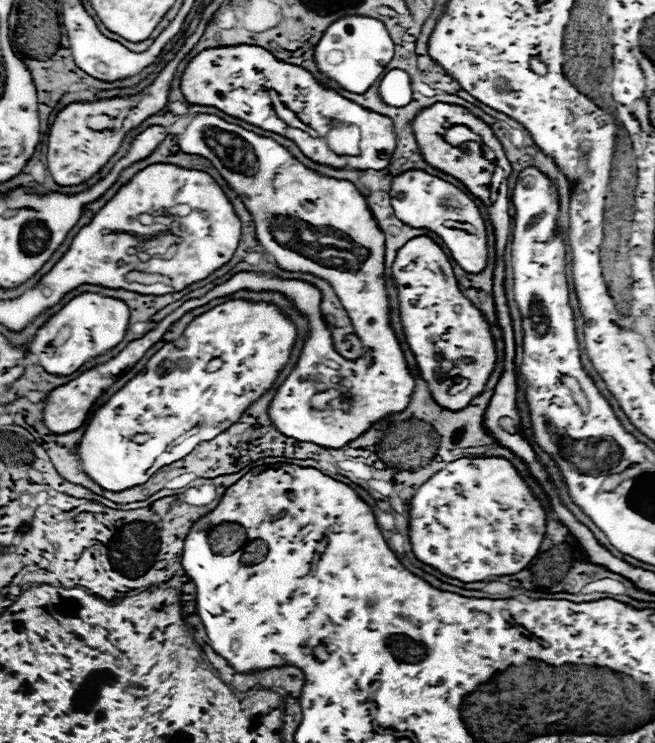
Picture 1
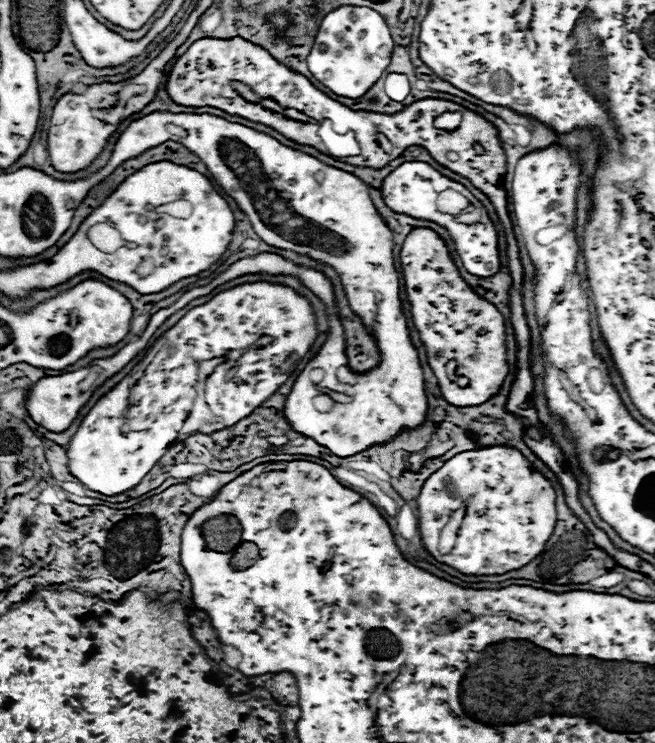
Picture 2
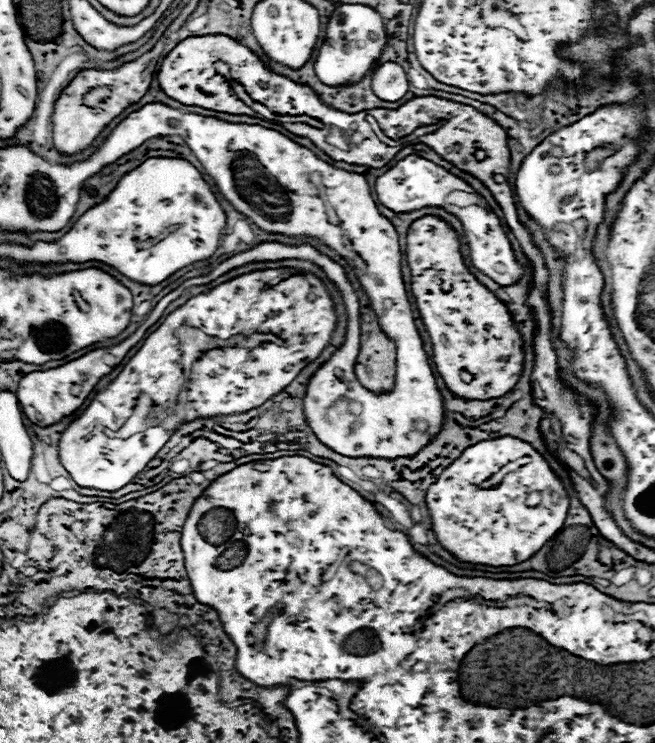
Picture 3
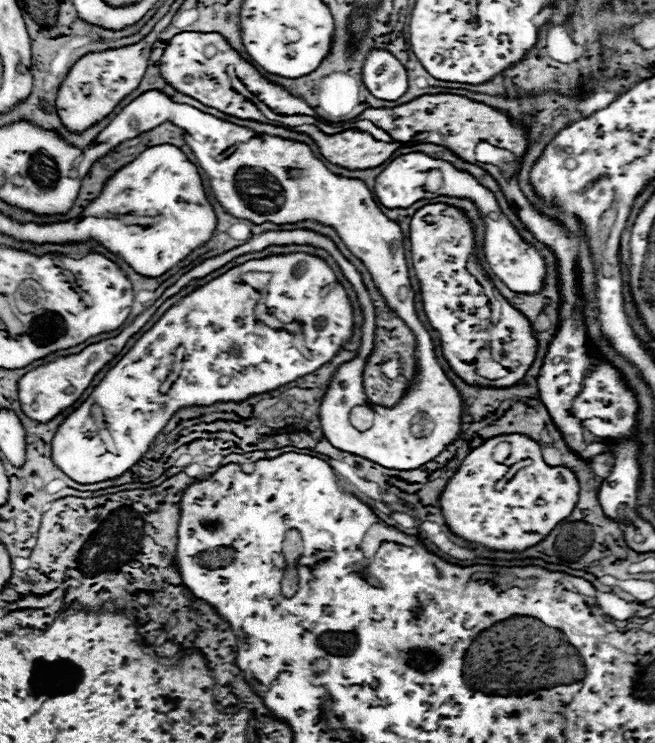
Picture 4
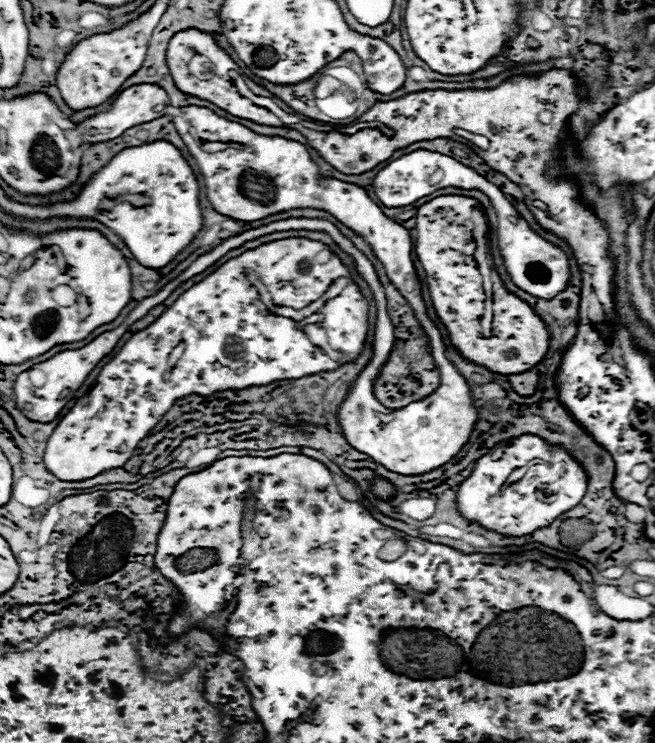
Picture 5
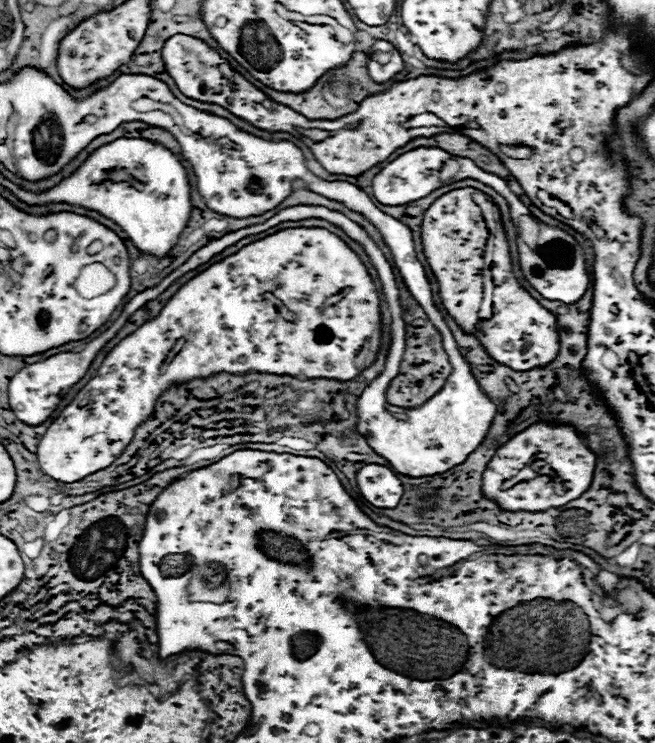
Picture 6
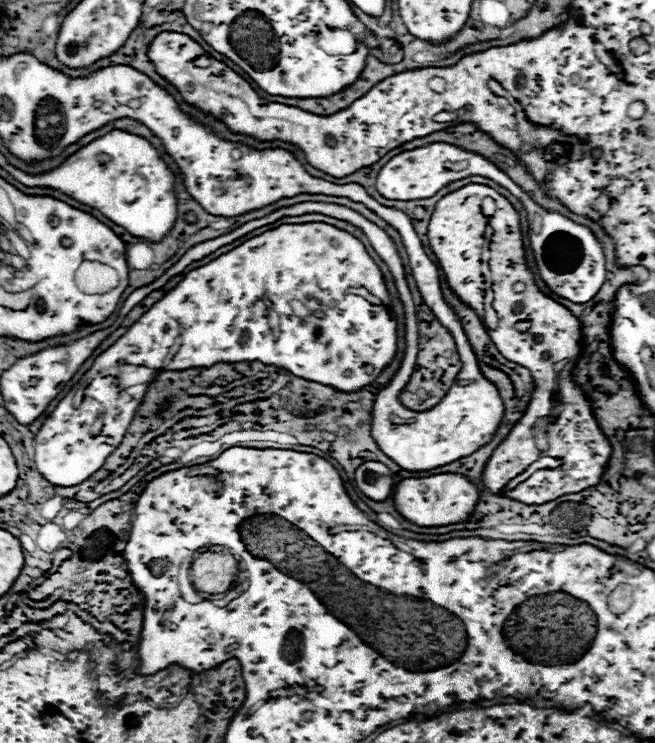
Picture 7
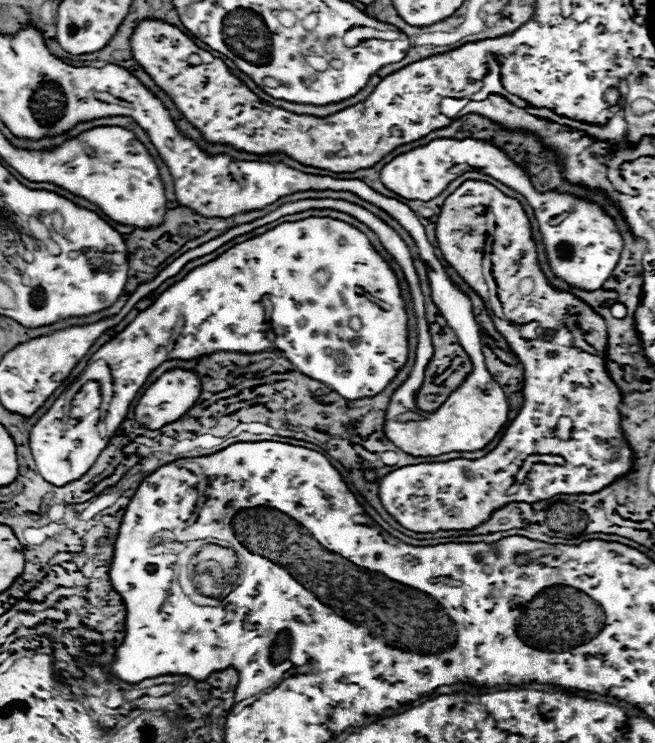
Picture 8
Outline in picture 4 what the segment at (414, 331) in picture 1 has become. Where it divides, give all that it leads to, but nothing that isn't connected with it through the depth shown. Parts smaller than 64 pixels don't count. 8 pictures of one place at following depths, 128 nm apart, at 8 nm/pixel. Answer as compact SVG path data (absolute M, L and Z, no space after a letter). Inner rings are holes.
M445 203L428 204L420 208L410 222L412 266L420 282L426 318L440 334L442 356L448 360L448 364L452 362L450 368L466 384L484 388L508 388L518 384L532 366L538 342L526 316L522 316L508 300L504 300L486 276L476 251L472 252L476 245L474 237L473 225L461 209L446 206ZM466 264L470 274L466 272ZM480 348L483 349L480 351ZM490 352L496 361L492 360ZM474 358L477 374L472 366Z

